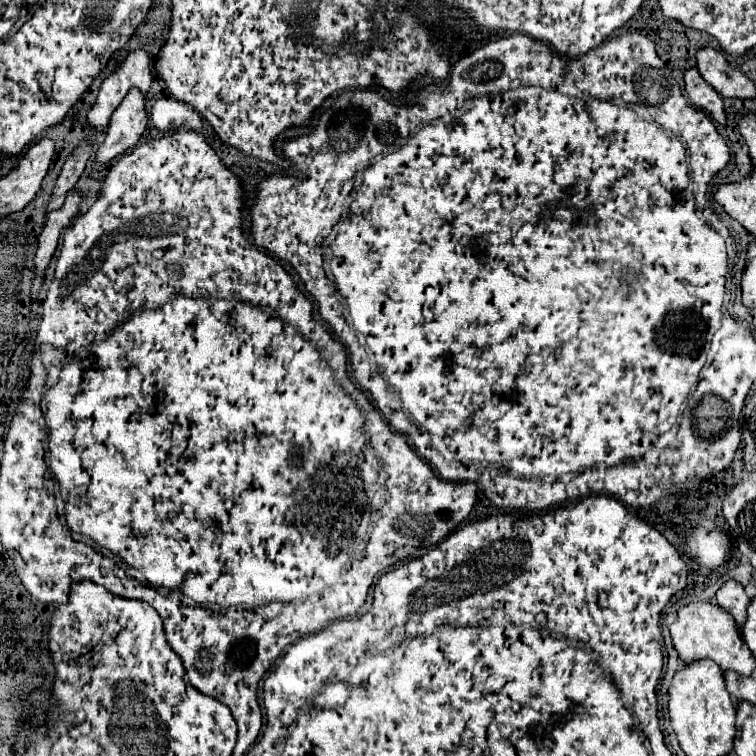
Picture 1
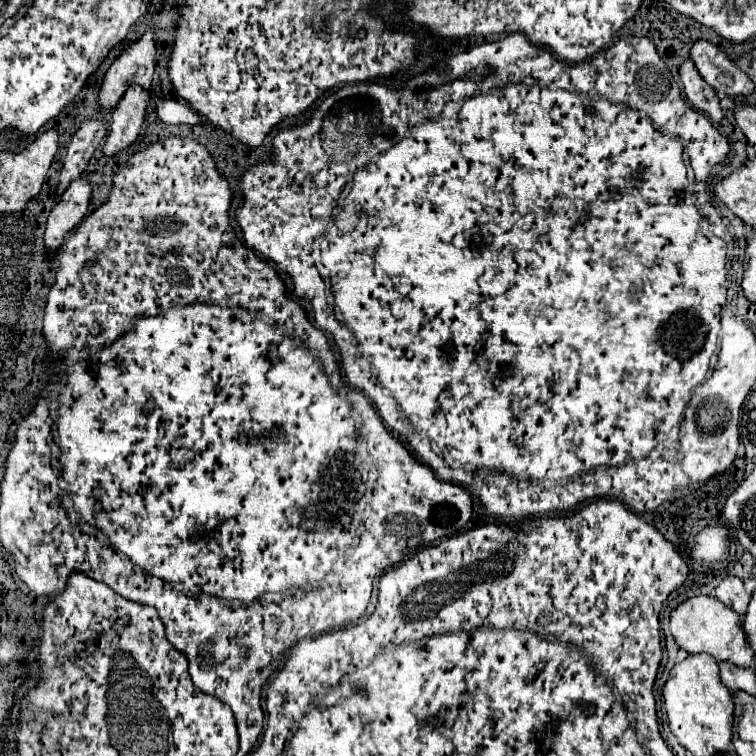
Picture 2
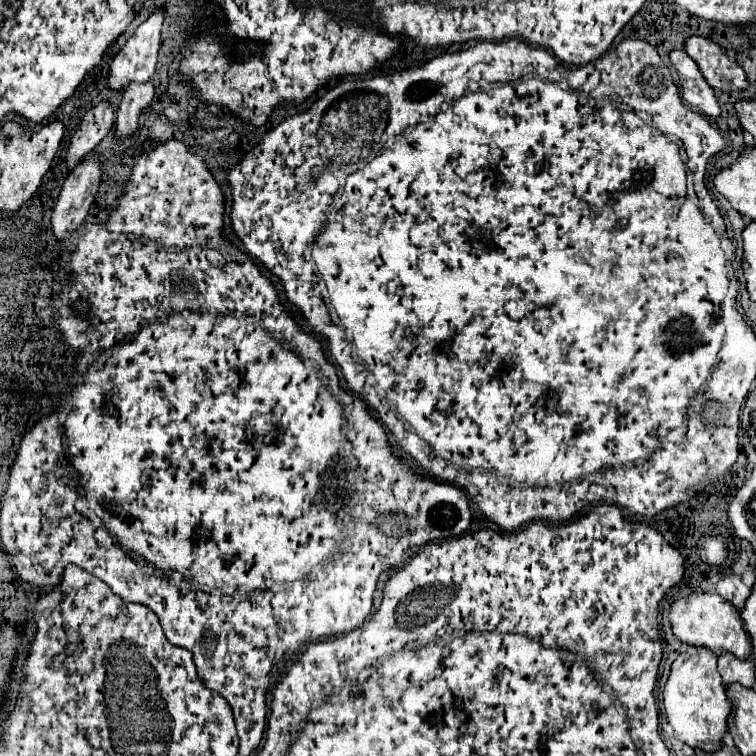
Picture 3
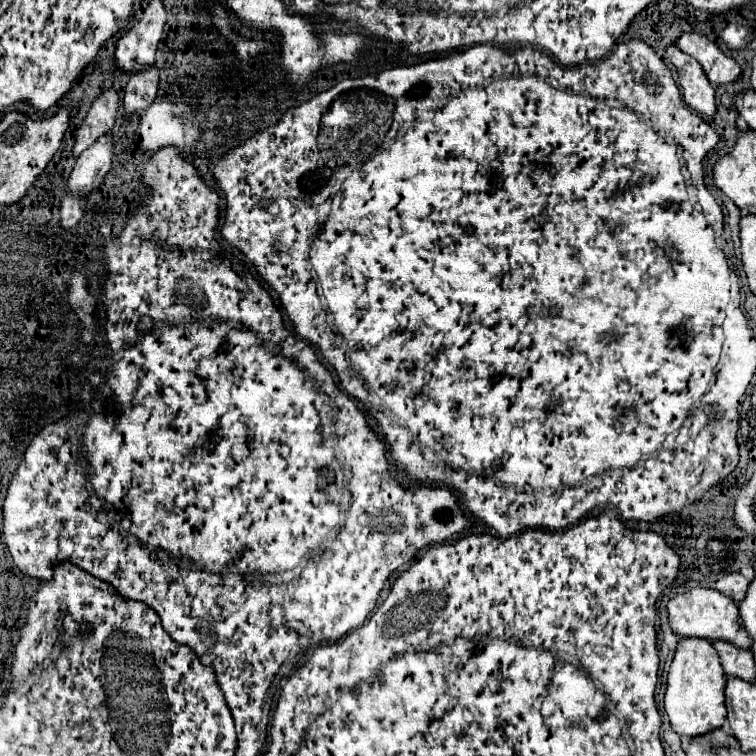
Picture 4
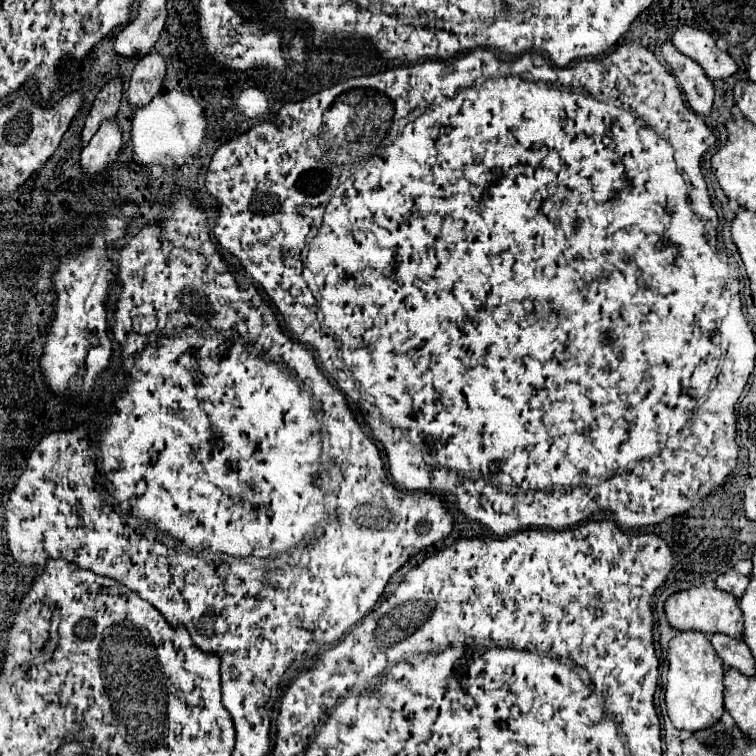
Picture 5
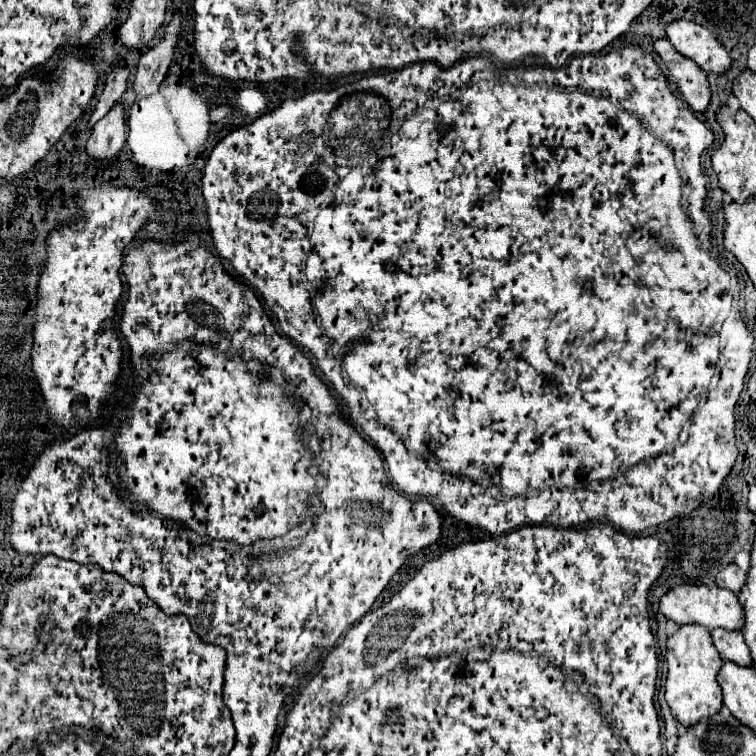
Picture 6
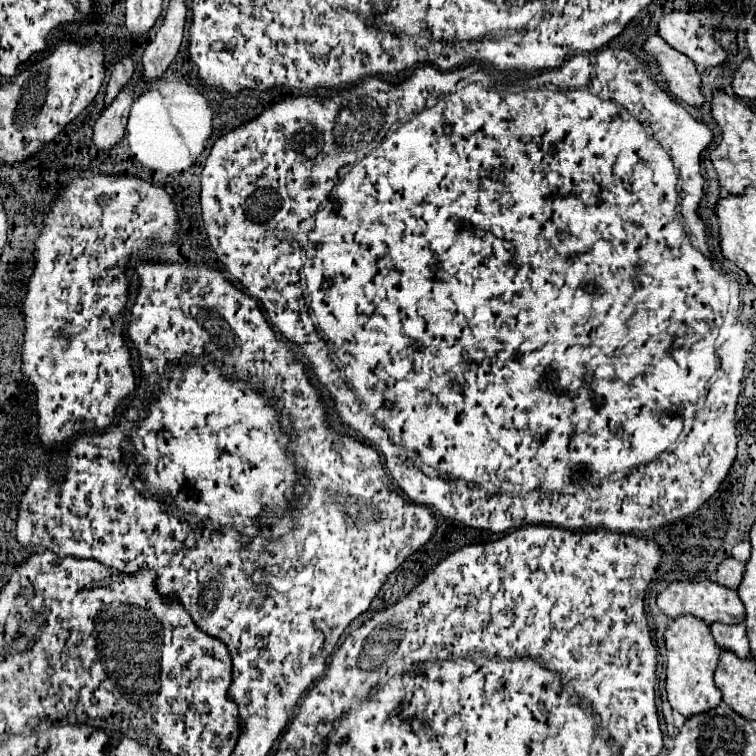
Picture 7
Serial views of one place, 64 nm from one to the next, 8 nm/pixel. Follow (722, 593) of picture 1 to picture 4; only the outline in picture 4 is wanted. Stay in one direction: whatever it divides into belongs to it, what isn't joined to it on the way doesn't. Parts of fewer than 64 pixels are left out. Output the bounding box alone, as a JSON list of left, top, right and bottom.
[714,572,748,604]

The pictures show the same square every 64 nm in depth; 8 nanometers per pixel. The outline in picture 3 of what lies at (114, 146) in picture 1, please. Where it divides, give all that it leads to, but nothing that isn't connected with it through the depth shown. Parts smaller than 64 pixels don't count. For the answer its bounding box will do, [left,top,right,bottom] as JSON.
[116,80,154,140]

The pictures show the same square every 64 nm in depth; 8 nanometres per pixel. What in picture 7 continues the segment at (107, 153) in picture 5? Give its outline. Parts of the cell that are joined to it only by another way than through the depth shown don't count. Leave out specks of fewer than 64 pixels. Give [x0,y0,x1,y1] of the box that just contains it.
[92,86,136,150]

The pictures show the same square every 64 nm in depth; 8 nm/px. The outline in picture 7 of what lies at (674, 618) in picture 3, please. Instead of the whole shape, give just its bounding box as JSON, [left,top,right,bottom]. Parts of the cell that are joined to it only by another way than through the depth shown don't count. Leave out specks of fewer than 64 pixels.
[658,582,744,624]

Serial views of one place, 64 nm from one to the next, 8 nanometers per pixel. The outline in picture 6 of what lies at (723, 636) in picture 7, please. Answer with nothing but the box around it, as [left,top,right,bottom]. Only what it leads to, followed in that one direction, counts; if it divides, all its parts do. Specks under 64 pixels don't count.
[712,628,752,666]

